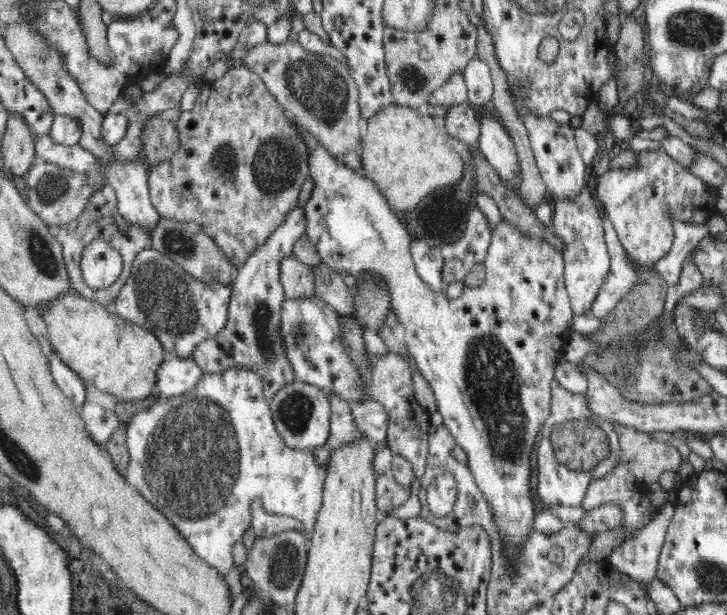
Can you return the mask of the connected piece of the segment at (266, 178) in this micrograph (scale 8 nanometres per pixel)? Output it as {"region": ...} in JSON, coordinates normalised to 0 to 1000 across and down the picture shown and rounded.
{"region":[[[337,106],[311,119],[283,138],[264,179],[249,184],[243,195],[248,241],[232,260],[205,272],[204,312],[223,354],[274,364],[294,385],[308,416],[334,428],[409,337],[415,299],[426,285],[429,244],[417,233],[407,200],[391,185],[358,124]]]}

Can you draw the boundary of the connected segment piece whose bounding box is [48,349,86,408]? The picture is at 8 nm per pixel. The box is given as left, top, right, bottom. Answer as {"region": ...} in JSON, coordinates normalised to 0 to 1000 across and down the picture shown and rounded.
{"region":[[[70,569],[67,577],[69,605],[83,634],[94,646],[105,663],[113,662],[118,654],[118,631],[113,616],[83,584],[80,574]]]}

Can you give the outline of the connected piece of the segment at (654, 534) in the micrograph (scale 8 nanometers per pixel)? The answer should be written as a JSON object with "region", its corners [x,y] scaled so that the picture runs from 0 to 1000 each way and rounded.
{"region":[[[911,820],[898,846],[878,870],[847,889],[836,907],[849,930],[858,930],[875,943],[889,969],[893,948],[904,933],[904,915],[927,829],[927,820]]]}

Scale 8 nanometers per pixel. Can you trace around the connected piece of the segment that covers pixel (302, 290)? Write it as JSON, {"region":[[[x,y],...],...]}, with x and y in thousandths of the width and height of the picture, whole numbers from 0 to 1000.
{"region":[[[396,415],[385,424],[385,452],[393,481],[432,481],[433,452],[428,433]]]}

